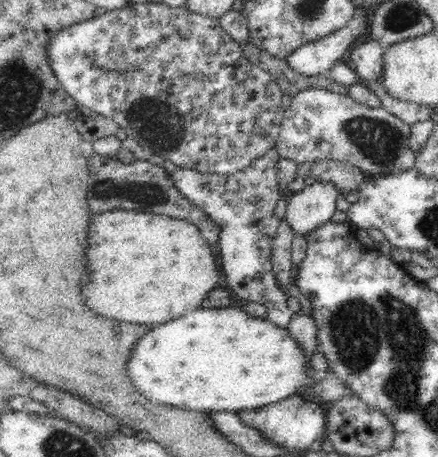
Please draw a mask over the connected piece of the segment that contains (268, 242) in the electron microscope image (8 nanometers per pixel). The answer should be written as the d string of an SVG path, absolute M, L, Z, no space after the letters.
M270 148L269 152L261 158L258 158L250 167L240 170L235 174L202 174L196 170L178 169L171 172L174 186L187 198L192 204L199 206L220 227L218 234L218 254L222 258L222 270L226 276L226 286L242 300L242 302L256 302L265 306L267 310L267 319L280 328L288 328L293 313L286 304L287 294L277 283L277 278L272 272L271 254L274 238L277 238L280 219L274 215L276 202L282 196L279 182L277 181L277 163L279 162L278 151Z

